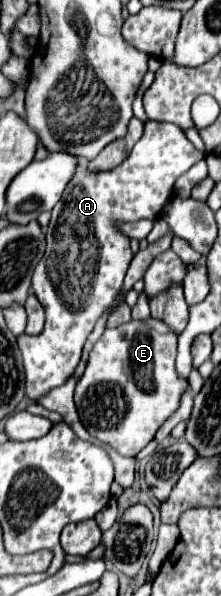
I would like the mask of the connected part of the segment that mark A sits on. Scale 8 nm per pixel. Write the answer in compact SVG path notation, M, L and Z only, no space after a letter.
M145 121L143 137L119 167L101 175L77 167L61 201L53 207L47 227L47 249L33 273L31 289L45 309L43 333L17 337L29 399L39 399L73 375L83 343L119 295L133 251L129 249L129 239L113 229L113 223L157 219L173 195L177 177L201 159L203 153L191 145L177 125Z

